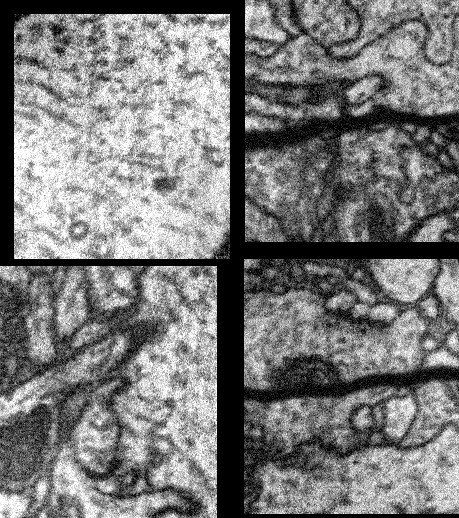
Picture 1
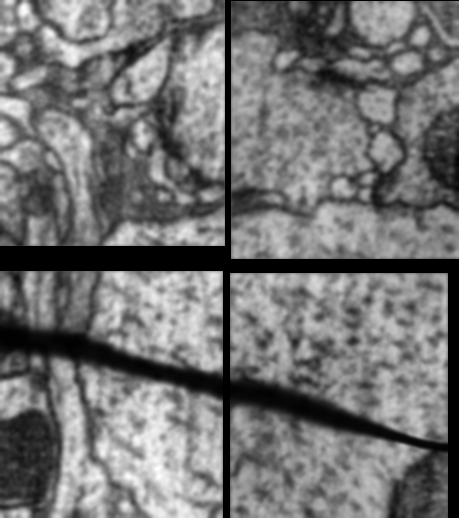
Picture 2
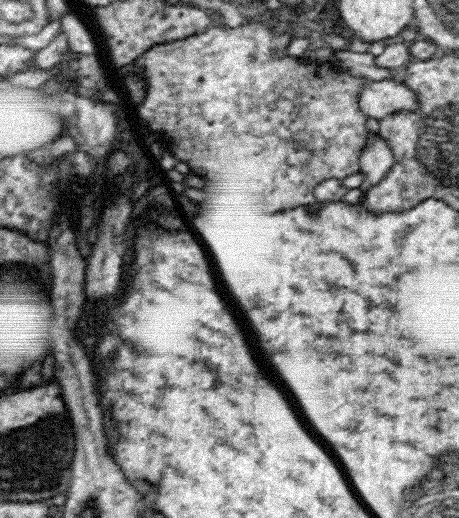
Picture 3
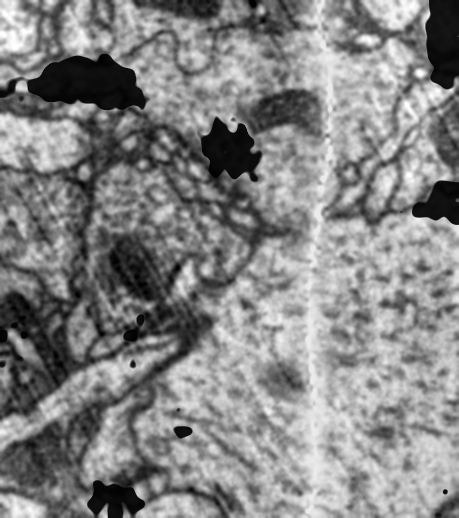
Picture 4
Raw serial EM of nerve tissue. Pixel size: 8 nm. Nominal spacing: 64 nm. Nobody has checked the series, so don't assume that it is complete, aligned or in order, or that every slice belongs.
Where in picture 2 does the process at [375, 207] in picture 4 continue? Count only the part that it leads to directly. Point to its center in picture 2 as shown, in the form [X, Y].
[387, 151]

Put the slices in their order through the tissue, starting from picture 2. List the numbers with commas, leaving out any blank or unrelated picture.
2, 3, 1, 4

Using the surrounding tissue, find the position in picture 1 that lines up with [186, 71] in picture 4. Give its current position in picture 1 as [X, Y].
[431, 59]

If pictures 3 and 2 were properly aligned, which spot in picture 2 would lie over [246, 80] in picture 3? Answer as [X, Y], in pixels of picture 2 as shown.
[260, 83]

